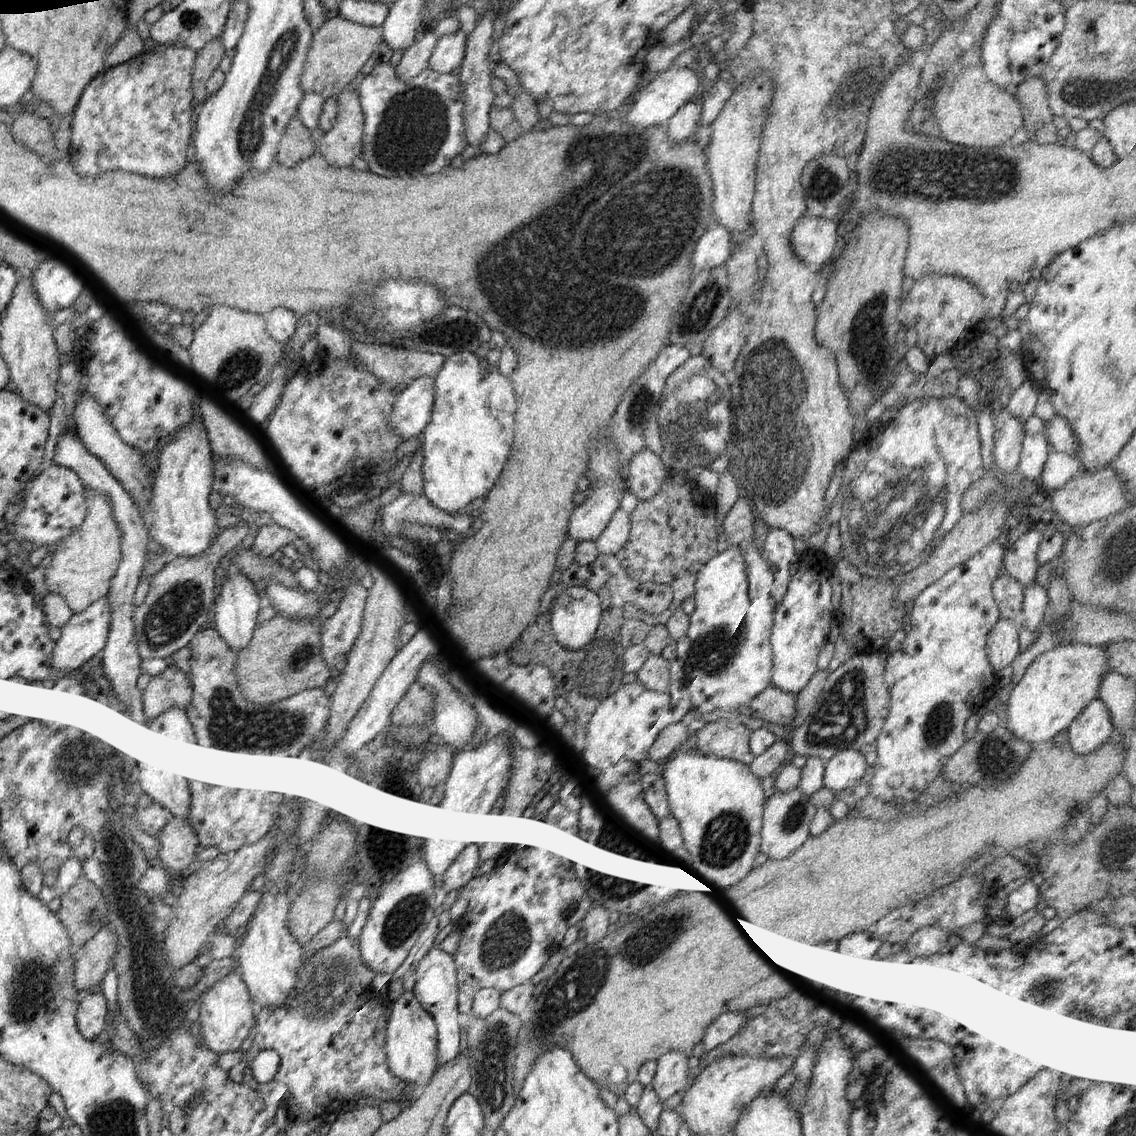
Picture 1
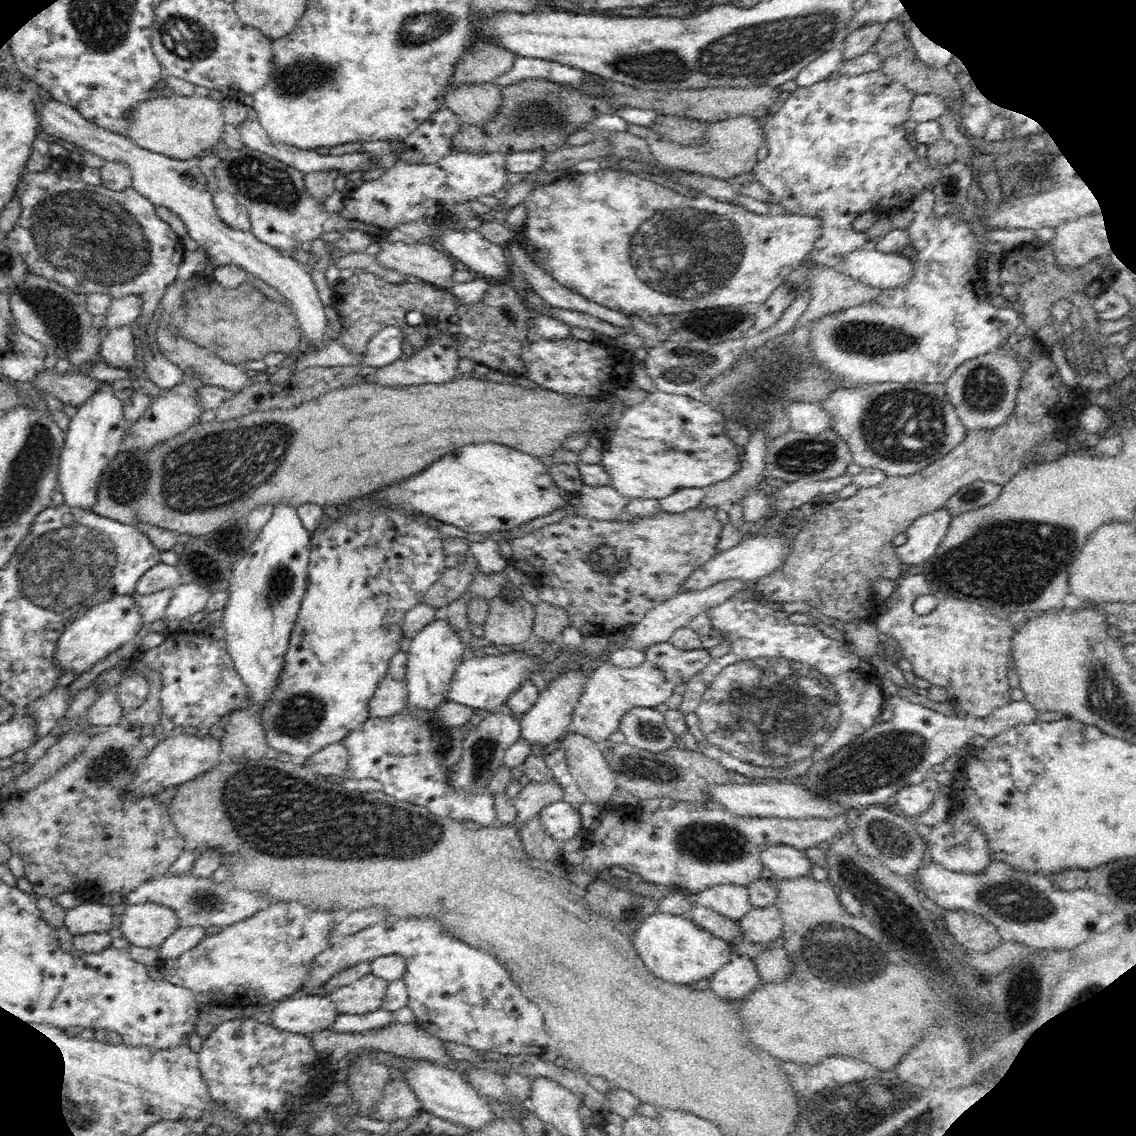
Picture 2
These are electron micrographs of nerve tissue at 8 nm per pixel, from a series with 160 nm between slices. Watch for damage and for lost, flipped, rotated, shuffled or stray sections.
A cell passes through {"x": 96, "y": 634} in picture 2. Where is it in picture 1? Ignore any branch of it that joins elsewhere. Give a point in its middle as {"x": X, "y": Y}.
{"x": 412, "y": 1039}

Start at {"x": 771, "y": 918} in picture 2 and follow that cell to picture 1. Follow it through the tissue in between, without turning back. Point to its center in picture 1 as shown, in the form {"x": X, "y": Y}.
{"x": 1022, "y": 561}

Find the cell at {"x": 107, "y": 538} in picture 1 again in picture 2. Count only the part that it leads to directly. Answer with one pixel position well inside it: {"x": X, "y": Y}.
{"x": 178, "y": 128}

